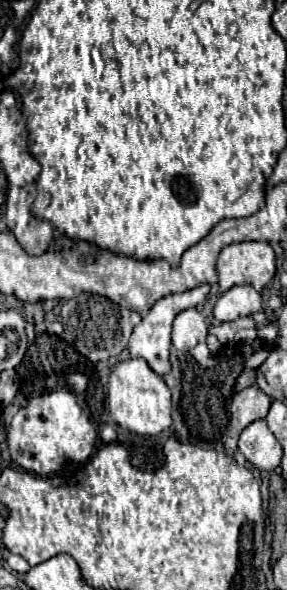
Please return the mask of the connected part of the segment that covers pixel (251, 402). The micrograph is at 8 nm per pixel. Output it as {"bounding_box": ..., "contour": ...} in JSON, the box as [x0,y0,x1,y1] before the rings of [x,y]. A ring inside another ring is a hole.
{"bounding_box":[225,385,271,451],"contour":[[[251,385],[239,393],[233,395],[231,401],[231,419],[227,425],[227,433],[225,433],[225,449],[235,451],[237,449],[237,437],[239,433],[253,421],[263,419],[269,411],[271,405],[271,397],[265,395],[261,389],[257,389],[257,385]]]}

